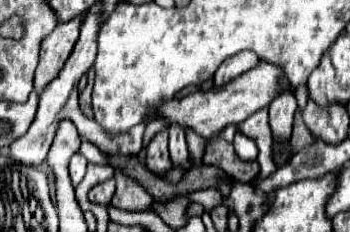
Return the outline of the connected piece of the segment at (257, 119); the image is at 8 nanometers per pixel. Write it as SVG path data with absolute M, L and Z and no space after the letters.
M262 107L254 115L250 115L244 123L238 125L229 125L225 127L218 135L211 139L224 139L232 143L236 131L244 131L244 135L252 137L256 141L256 147L260 151L258 163L260 163L260 177L268 177L276 171L276 165L272 161L272 131L268 123L268 107Z

